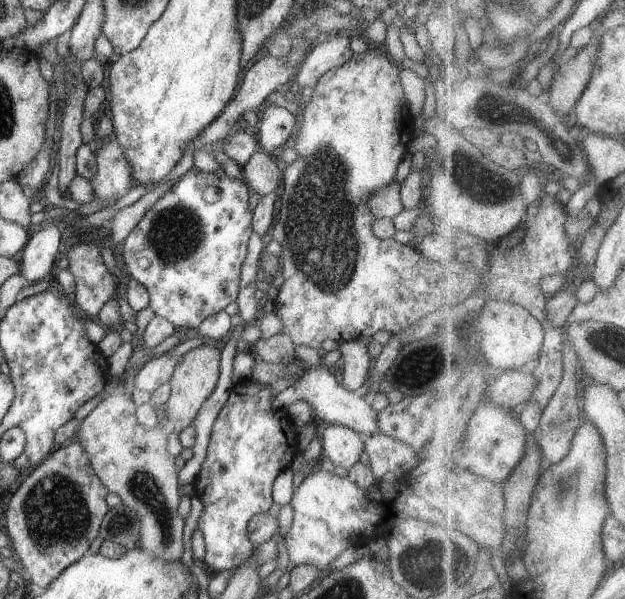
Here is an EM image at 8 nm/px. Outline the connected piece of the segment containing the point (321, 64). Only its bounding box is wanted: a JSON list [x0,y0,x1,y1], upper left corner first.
[294,33,352,88]

